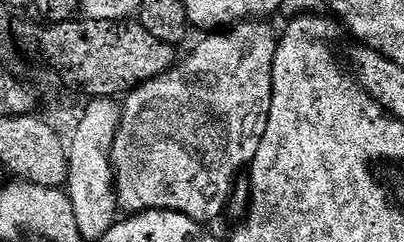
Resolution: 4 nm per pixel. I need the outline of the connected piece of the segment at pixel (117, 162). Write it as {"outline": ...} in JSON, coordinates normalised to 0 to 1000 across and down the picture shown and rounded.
{"outline":[[[597,91],[542,140],[515,140],[505,169],[458,240],[448,264],[428,273],[418,298],[399,293],[379,331],[351,360],[319,380],[302,430],[297,517],[277,607],[277,740],[287,839],[309,880],[344,884],[351,876],[438,876],[488,917],[535,909],[567,855],[579,764],[594,707],[621,682],[624,657],[639,636],[639,603],[649,587],[649,554],[663,517],[668,421],[673,417],[673,260],[688,178],[686,136],[673,136],[653,91]]]}

